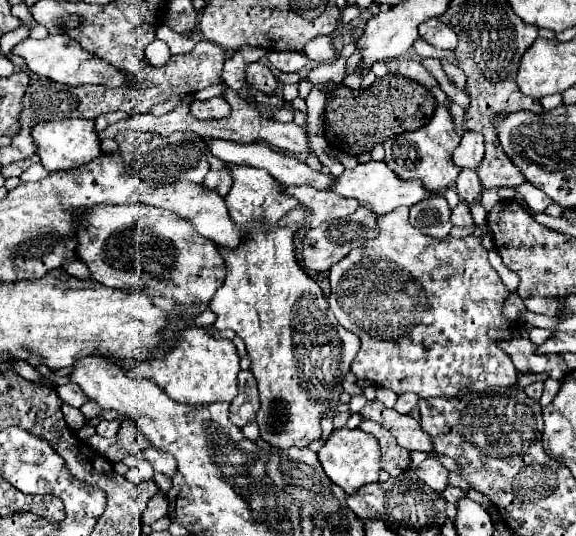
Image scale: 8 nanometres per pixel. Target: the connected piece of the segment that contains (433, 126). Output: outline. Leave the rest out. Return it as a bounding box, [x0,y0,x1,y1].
[383,105,461,193]

